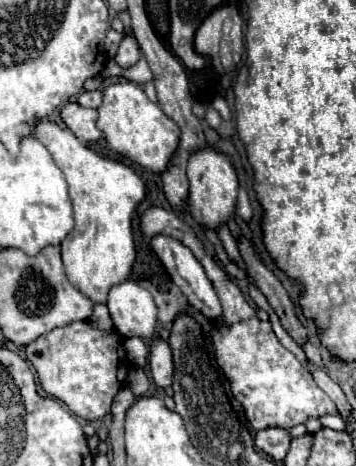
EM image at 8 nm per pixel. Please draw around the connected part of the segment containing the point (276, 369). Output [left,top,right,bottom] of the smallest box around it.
[141,206,338,430]

